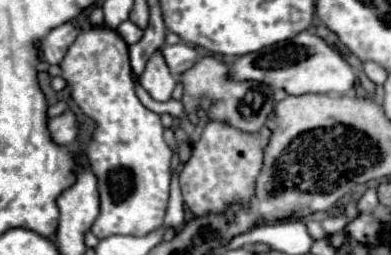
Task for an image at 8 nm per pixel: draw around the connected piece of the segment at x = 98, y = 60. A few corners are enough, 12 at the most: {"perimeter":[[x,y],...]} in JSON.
{"perimeter":[[84,23],[60,61],[98,123],[98,239],[164,223],[174,151],[126,41]]}

